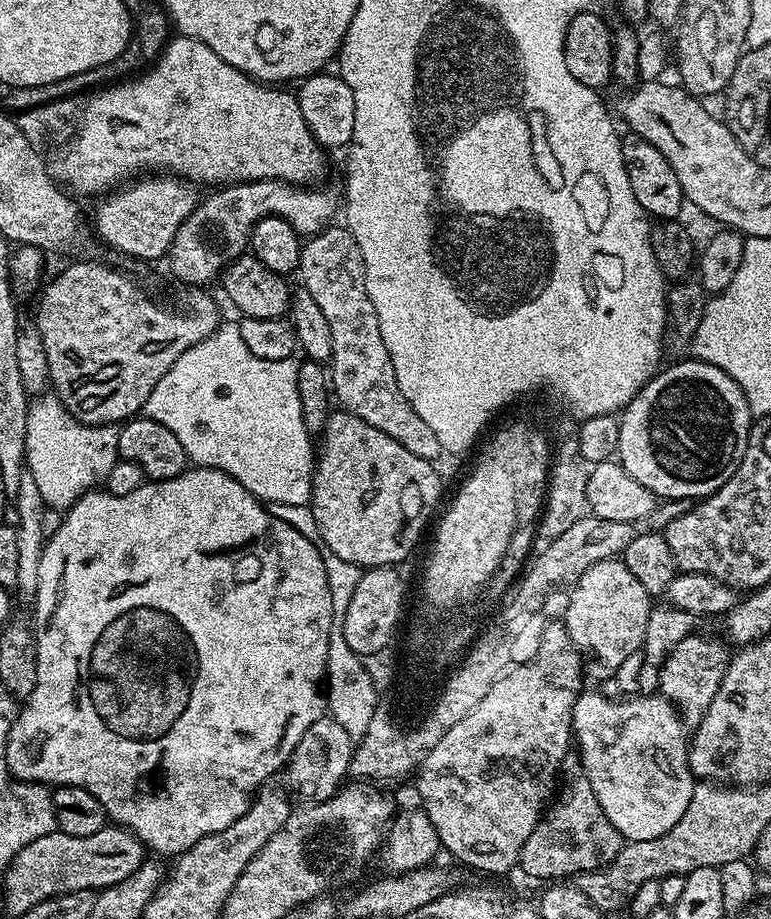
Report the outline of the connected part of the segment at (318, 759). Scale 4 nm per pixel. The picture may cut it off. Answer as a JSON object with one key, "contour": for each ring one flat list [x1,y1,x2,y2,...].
{"contour":[[328,714,320,717,302,734,298,746,292,751,292,756,287,762,288,784,286,788,289,793,297,792,304,802,315,802,317,800,328,800,345,783,351,766,354,742,346,730]]}

